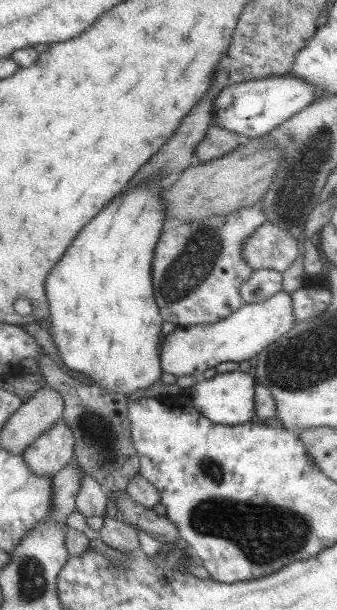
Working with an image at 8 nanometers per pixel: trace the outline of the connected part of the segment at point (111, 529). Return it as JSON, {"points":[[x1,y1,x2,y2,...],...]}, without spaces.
{"points":[[105,515,102,526,97,532,105,545,118,549,122,553,137,555,142,552,137,542,138,530,125,522]]}

